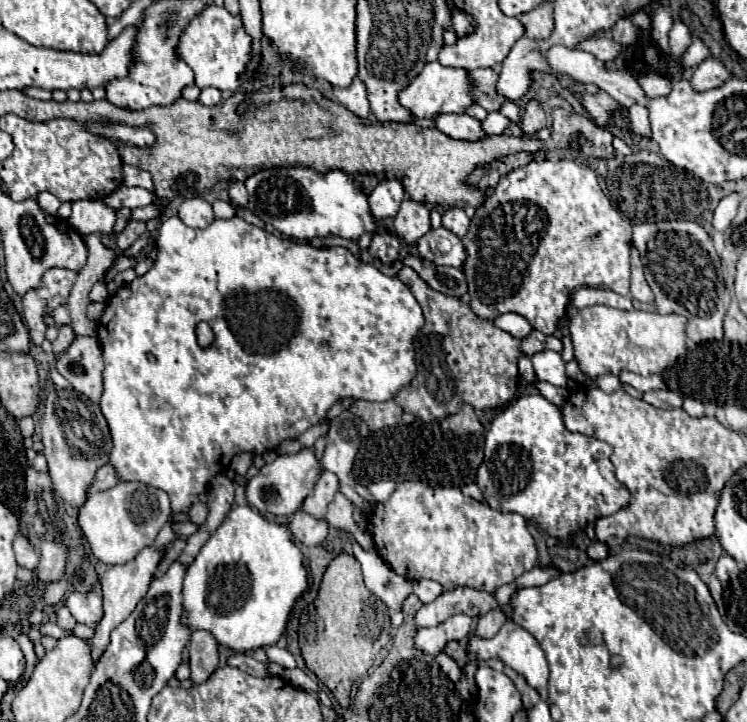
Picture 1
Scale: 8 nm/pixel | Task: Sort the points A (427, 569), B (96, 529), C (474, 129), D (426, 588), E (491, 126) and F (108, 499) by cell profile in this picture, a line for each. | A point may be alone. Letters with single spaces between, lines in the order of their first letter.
A
B F
C
D
E

